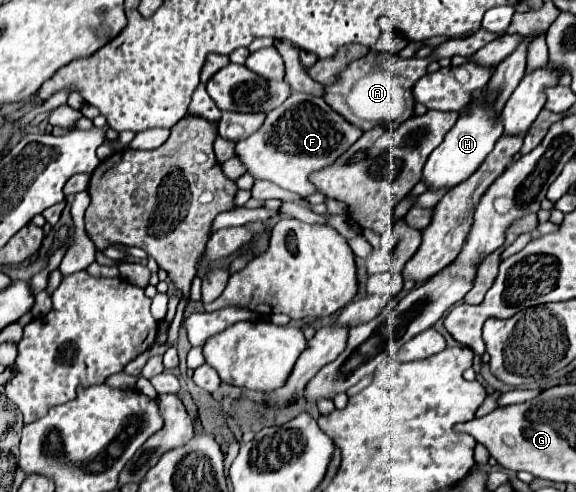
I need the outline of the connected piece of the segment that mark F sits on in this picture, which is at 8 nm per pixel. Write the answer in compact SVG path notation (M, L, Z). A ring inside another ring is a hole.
M294 92L284 106L266 114L264 124L252 136L236 142L234 154L256 180L268 180L304 198L316 192L308 182L308 174L330 166L336 156L340 156L360 136L360 130L356 130L356 126L348 126L344 118L336 116L320 96Z

